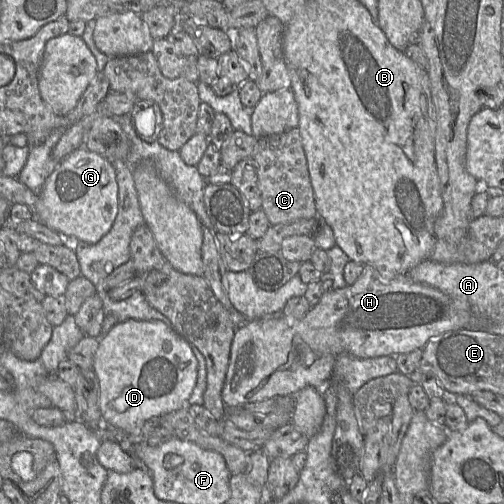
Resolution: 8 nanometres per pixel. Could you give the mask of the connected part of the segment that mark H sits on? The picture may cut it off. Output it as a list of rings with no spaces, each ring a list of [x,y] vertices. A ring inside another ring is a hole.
[[[363,265],[362,274],[354,284],[324,292],[318,304],[302,319],[287,320],[283,314],[273,315],[248,321],[237,328],[231,344],[222,400],[229,408],[294,395],[307,386],[321,389],[329,383],[335,362],[343,353],[361,359],[395,357],[423,348],[433,337],[468,328],[474,323],[471,312],[456,309],[451,298],[440,290],[415,282],[408,275],[384,280],[374,267]]]

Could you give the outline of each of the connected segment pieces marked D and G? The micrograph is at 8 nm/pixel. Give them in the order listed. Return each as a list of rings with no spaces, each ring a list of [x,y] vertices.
[[[128,319],[115,324],[107,335],[99,340],[93,370],[100,384],[99,405],[103,423],[111,428],[133,432],[138,431],[149,419],[159,418],[187,405],[196,385],[198,362],[190,343],[172,326],[159,320]]]
[[[80,147],[62,160],[39,195],[38,219],[66,240],[97,243],[112,227],[118,212],[118,185],[113,164]]]

